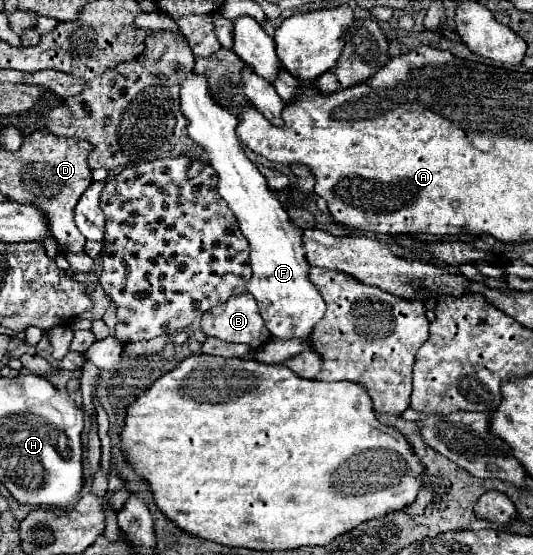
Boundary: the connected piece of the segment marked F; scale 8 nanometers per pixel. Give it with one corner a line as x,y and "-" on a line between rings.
188,73
180,87
180,101
182,113
188,119
188,135
194,143
204,147
208,163
220,177
218,193
228,203
250,243
250,265
254,275
246,289
258,301
268,331
278,339
308,339
312,327
324,317
326,305
318,289
308,281
310,265
302,245
302,229
290,221
284,205
268,189
264,175
244,155
236,137
238,119
212,101
206,77

